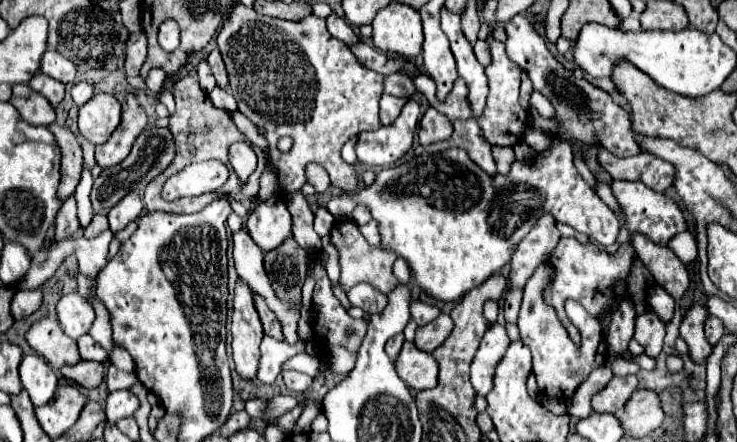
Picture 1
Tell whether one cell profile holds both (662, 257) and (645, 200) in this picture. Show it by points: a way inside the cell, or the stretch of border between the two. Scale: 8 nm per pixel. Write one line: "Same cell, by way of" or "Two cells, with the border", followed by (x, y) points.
Two cells, with the border (632, 238), (634, 238), (635, 235), (644, 235), (645, 239), (649, 240), (649, 243), (657, 244), (657, 247), (669, 247)

